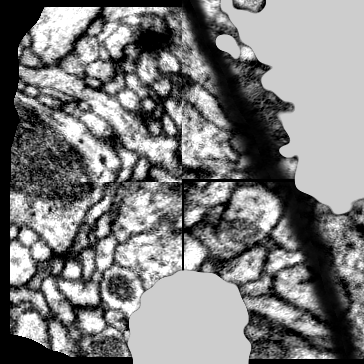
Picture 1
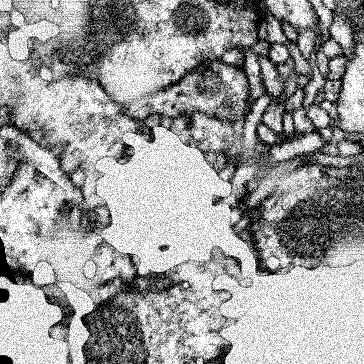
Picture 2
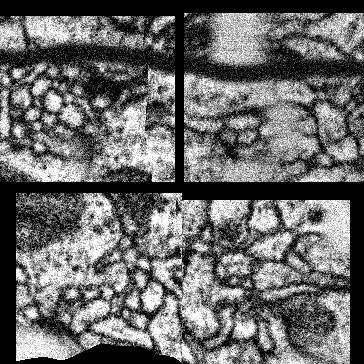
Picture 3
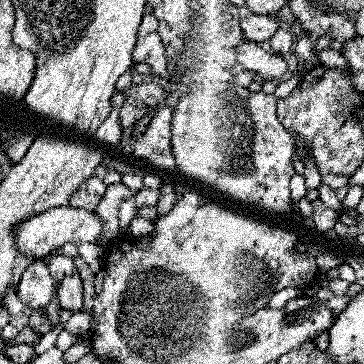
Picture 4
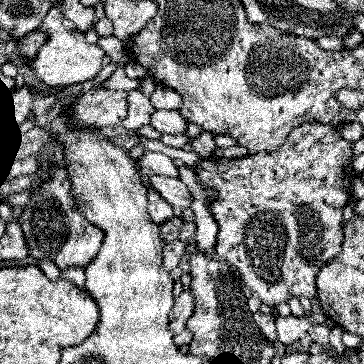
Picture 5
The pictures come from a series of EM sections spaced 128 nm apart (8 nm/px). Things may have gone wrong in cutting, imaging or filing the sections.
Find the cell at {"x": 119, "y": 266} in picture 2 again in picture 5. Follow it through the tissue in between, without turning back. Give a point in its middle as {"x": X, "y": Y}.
{"x": 53, "y": 226}

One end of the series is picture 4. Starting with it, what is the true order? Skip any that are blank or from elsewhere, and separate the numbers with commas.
4, 5, 3, 1, 2

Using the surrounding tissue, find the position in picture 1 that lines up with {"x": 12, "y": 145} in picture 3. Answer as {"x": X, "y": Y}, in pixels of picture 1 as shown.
{"x": 53, "y": 106}

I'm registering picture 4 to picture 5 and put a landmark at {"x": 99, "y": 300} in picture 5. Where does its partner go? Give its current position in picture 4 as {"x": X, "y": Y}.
{"x": 51, "y": 81}

